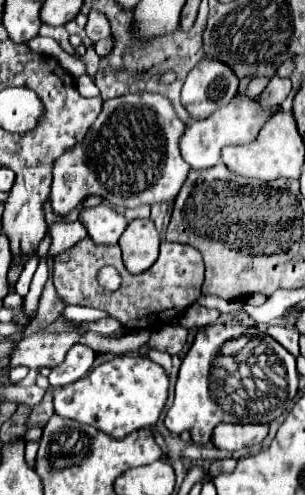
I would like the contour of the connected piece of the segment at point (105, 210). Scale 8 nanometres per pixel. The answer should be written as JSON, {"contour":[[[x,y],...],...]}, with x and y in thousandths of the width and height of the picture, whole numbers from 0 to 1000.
{"contour":[[[344,412],[266,424],[259,444],[285,457],[292,477],[318,493],[384,493],[384,485],[397,481],[423,453],[403,432],[377,428],[364,416]]]}

